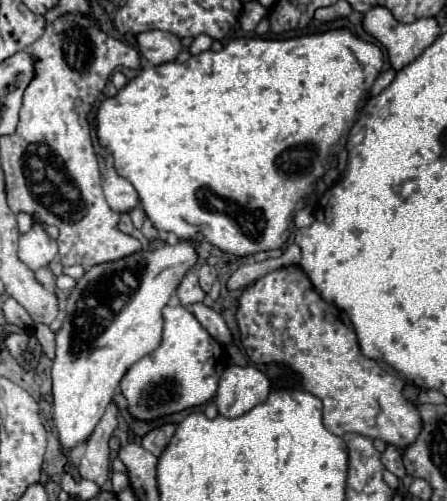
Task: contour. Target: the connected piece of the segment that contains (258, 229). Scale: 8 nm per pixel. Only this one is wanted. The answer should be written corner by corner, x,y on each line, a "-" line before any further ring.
337,28
337,30
327,30
321,34
307,34
307,36
287,38
287,40
237,38
237,40
231,40
221,52
207,50
197,56
191,56
185,64
167,62
167,64
145,68
123,90
119,90
115,98
103,100
97,112
97,136
101,146
113,152
117,172
133,184
147,218
153,222
157,230
173,232
181,240
209,242
227,254
247,258
247,256
253,256
255,252
277,250
287,242
287,238
295,230
293,218
297,210
297,200
301,200
301,208
307,206
307,200
315,192
317,180
323,178
323,174
327,172
331,158
345,148
349,130
353,122
357,120
359,110
367,102
369,90
375,78
379,76
381,66
383,66
383,52
379,50
379,46
357,38
347,28

